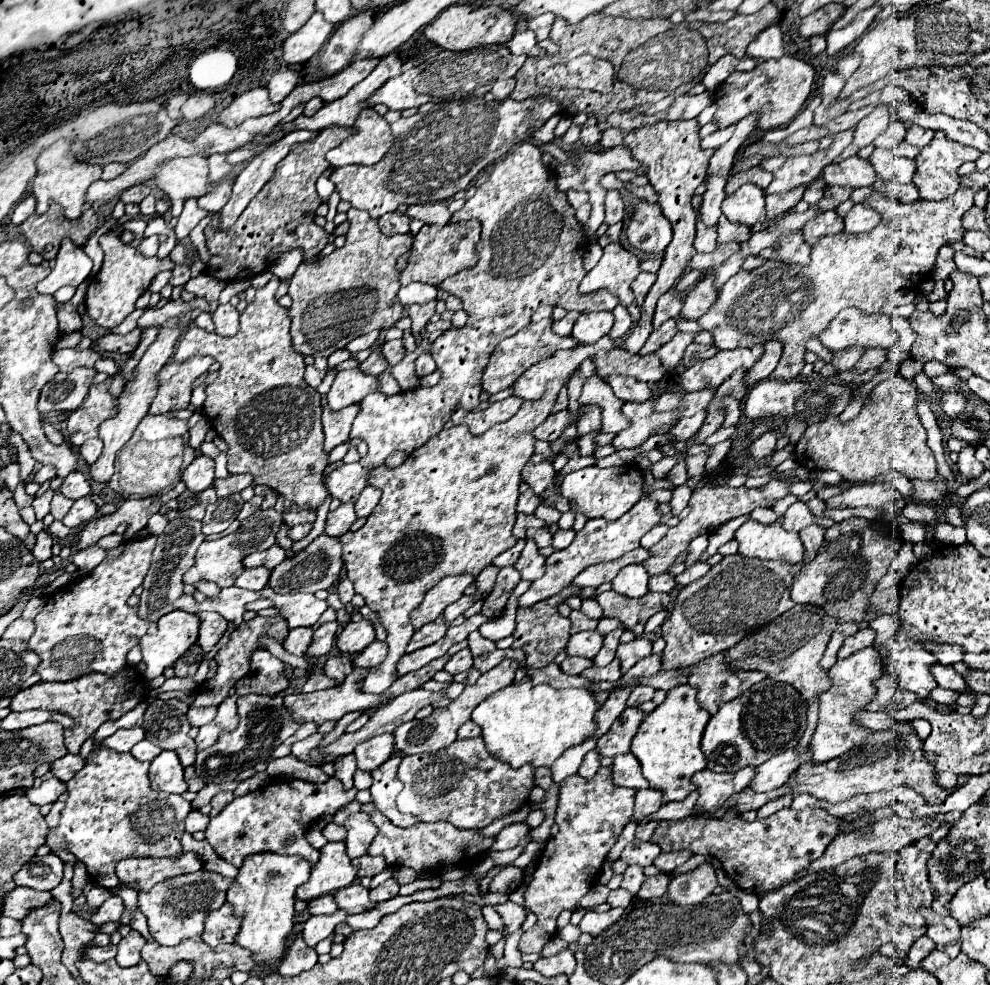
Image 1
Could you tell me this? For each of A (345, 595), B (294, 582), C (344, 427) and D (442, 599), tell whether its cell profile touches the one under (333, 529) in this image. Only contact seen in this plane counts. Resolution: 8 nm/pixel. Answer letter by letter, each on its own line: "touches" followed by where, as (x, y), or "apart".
A: apart
B: touches (329, 535)
C: apart
D: apart

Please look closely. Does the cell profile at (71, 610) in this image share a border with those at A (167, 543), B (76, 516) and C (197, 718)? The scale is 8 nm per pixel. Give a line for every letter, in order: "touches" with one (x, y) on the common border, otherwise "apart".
A: touches (151, 559)
B: apart
C: apart

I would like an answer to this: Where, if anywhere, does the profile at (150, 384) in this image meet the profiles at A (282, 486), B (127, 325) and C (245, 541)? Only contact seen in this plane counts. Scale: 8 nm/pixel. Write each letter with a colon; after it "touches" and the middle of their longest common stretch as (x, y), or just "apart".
A: touches (178, 340)
B: apart
C: apart

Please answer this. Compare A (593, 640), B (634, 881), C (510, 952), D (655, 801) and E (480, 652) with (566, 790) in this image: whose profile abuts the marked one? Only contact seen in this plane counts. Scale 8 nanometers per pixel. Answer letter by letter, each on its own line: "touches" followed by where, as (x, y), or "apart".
A: apart
B: apart
C: touches (519, 942)
D: touches (634, 804)
E: apart

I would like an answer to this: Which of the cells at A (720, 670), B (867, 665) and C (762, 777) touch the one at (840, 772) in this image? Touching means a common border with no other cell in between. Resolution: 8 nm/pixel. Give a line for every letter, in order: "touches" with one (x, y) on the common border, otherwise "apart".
A: apart
B: touches (843, 754)
C: touches (782, 785)

